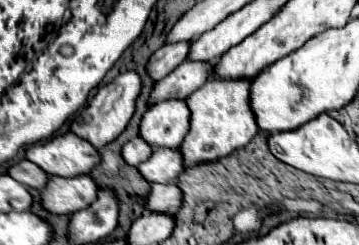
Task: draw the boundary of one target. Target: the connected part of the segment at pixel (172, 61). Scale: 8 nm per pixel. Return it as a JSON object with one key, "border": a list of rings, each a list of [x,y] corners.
{"border":[[[179,41],[179,43],[171,43],[171,45],[163,45],[161,49],[157,49],[149,63],[147,63],[147,71],[149,75],[159,81],[161,77],[165,77],[167,73],[171,73],[177,65],[181,65],[191,49],[193,41]]]}

